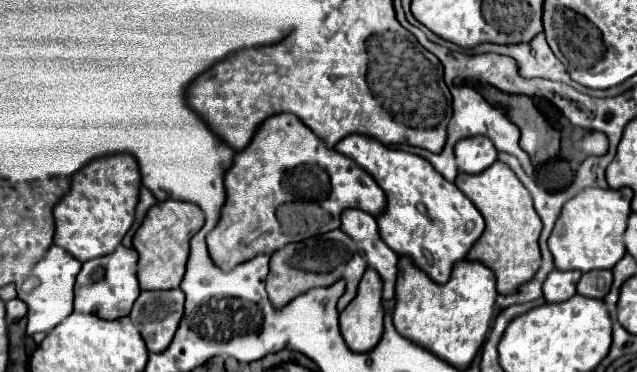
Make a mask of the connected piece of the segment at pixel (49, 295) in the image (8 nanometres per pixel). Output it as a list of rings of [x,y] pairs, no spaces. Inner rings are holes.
[[[53,245],[45,257],[35,265],[33,275],[39,279],[39,285],[25,293],[19,289],[19,297],[27,303],[29,313],[27,313],[27,335],[33,335],[37,331],[49,333],[55,325],[59,325],[67,315],[73,313],[73,285],[75,277],[81,271],[81,261],[71,257],[65,249]]]

